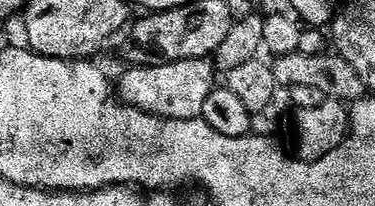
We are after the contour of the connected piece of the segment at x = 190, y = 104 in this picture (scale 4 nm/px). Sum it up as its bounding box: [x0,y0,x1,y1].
[117,59,217,119]

